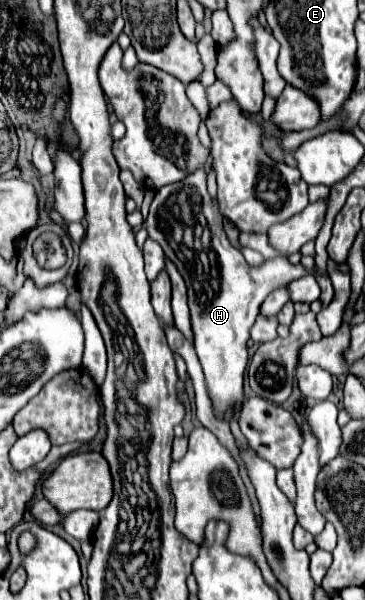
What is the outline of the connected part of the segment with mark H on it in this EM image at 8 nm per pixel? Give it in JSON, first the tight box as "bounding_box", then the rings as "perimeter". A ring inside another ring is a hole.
{"bounding_box":[147,170,309,420],"perimeter":[[[197,170],[197,174],[191,174],[191,178],[185,178],[177,184],[169,184],[169,186],[163,186],[157,190],[155,200],[151,204],[151,212],[147,216],[147,230],[149,230],[149,238],[159,242],[165,256],[177,264],[177,270],[181,272],[181,276],[187,284],[191,326],[193,326],[193,344],[195,344],[199,362],[205,372],[205,384],[207,384],[207,392],[209,392],[209,398],[213,404],[213,412],[219,420],[229,420],[231,412],[241,408],[241,404],[245,402],[243,380],[245,380],[245,368],[249,364],[247,342],[251,338],[251,328],[257,320],[261,302],[275,288],[285,286],[285,282],[291,282],[293,278],[305,276],[309,270],[305,270],[301,264],[297,264],[297,266],[289,264],[287,258],[265,260],[263,266],[251,268],[245,262],[243,254],[229,244],[229,240],[223,232],[223,216],[219,212],[219,206],[207,194],[205,170]]]}

